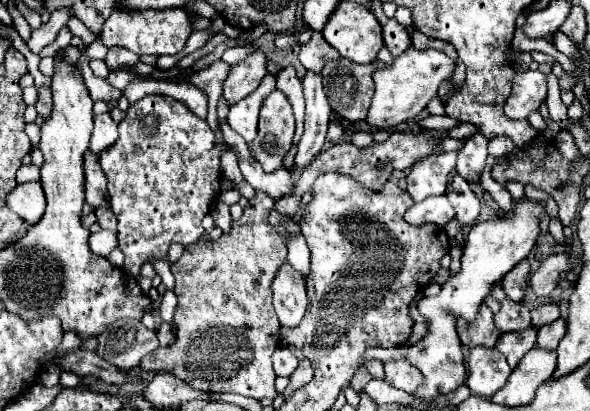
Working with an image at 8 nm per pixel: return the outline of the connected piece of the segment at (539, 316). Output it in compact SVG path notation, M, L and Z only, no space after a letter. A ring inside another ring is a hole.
M542 304L532 310L532 326L536 328L550 324L556 318L560 318L560 304Z

